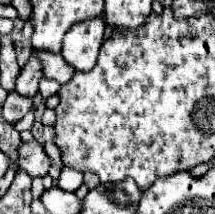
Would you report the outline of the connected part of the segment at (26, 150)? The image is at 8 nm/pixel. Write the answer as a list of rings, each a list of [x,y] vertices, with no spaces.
[[[29,141],[29,143],[21,143],[19,147],[19,165],[31,177],[47,177],[51,159],[37,141]]]

